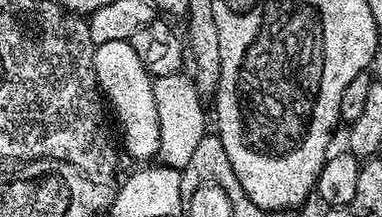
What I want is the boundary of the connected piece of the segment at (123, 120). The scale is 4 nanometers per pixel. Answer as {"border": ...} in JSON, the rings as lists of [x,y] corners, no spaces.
{"border":[[[106,40],[106,44],[92,51],[96,84],[106,99],[107,105],[116,113],[116,122],[124,133],[122,150],[132,158],[152,160],[158,152],[158,107],[154,104],[153,77],[146,72],[138,52],[134,52],[131,41]]]}

